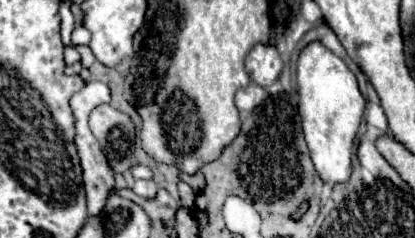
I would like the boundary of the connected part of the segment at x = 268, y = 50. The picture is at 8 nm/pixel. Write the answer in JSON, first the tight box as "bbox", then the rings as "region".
{"bbox":[245,44,283,88],"region":[[[257,44],[249,52],[249,56],[245,60],[245,66],[247,66],[247,72],[249,72],[251,80],[255,84],[261,84],[263,88],[267,88],[279,78],[281,68],[283,68],[283,60],[281,60],[275,46]]]}

